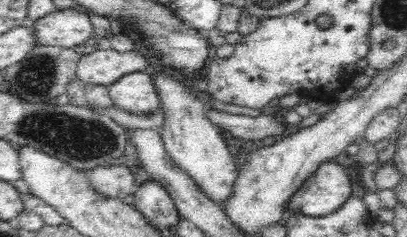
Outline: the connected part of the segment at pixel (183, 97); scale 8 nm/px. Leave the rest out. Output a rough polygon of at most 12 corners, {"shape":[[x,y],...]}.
{"shape":[[170,69],[150,73],[173,162],[221,206],[239,170],[207,105]]}

